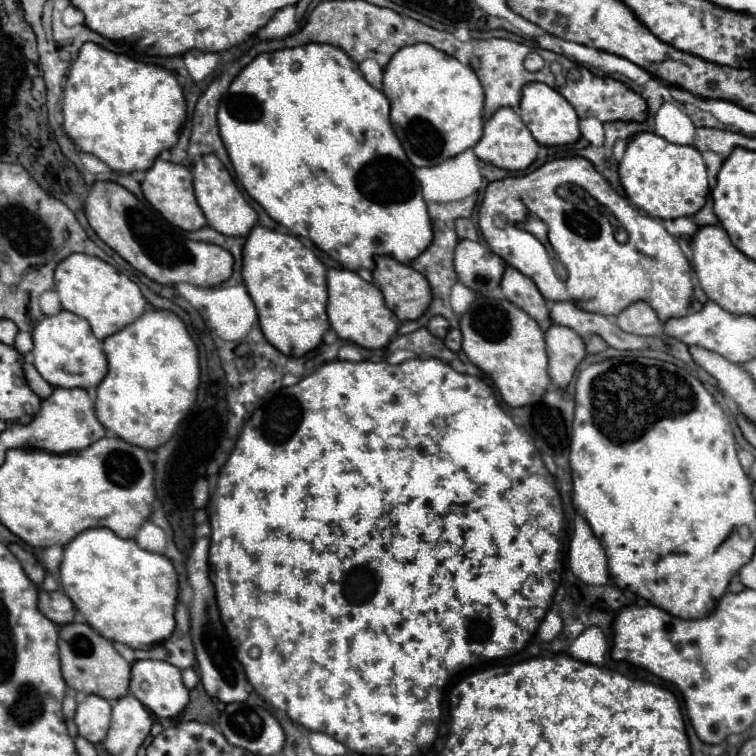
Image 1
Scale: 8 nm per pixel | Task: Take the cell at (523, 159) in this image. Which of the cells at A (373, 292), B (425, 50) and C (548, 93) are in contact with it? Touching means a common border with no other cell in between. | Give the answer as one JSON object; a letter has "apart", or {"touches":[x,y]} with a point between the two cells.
{"A":"apart","B":{"touches":[481,135]},"C":{"touches":[529,130]}}

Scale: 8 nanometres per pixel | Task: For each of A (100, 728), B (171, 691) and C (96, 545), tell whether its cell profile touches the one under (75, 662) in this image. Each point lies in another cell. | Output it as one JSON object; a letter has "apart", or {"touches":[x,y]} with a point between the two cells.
{"A":{"touches":[98,696]},"B":{"touches":[129,679]},"C":{"touches":[96,630]}}

